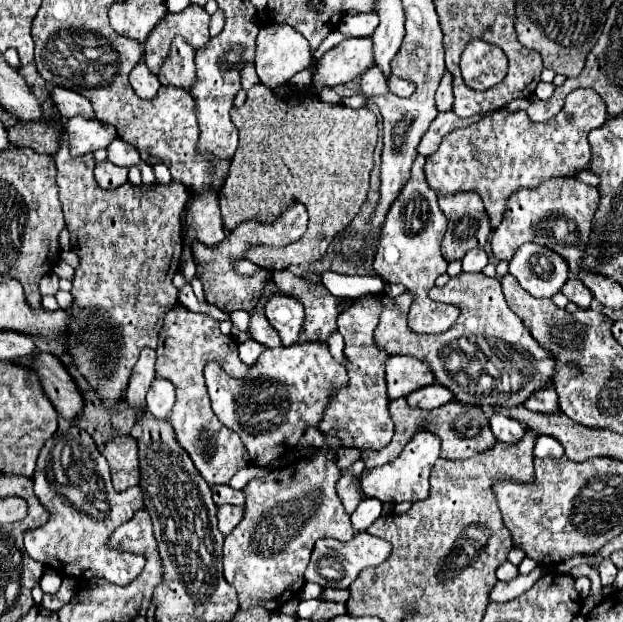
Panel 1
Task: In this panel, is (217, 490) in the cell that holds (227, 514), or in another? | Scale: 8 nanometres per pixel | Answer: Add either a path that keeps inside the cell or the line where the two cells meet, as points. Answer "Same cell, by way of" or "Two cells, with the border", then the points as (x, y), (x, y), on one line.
Two cells, with the border (217, 506), (225, 504), (244, 506)

